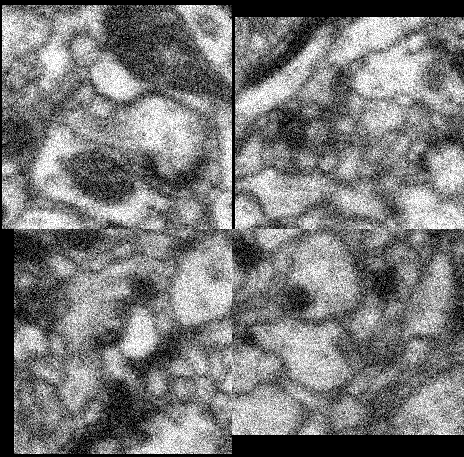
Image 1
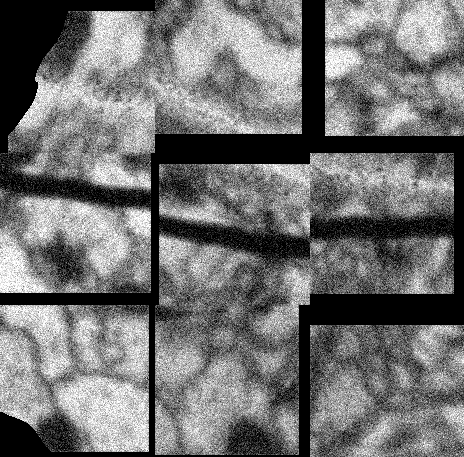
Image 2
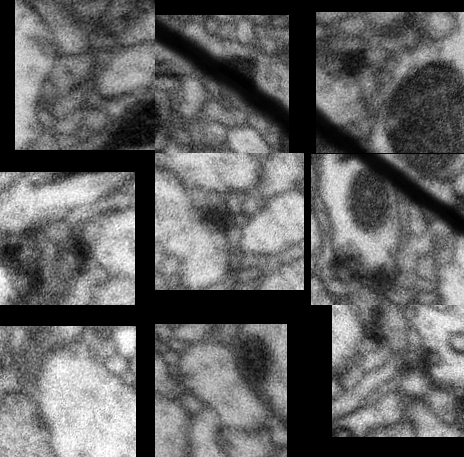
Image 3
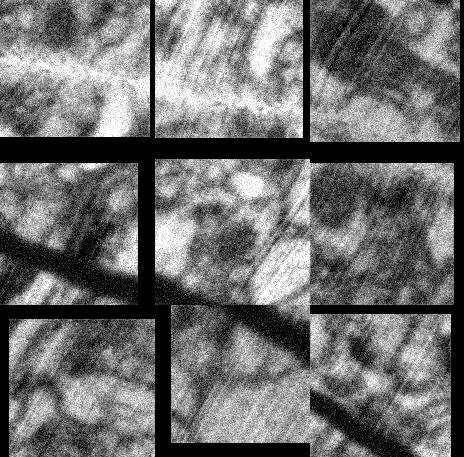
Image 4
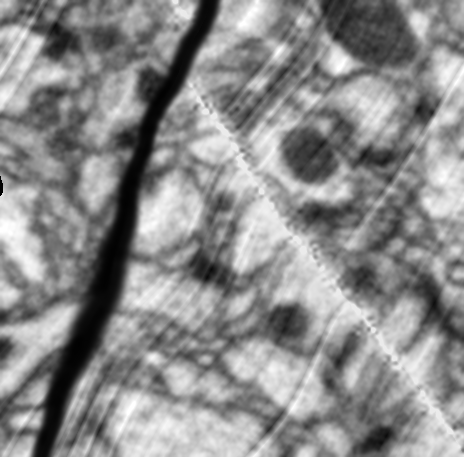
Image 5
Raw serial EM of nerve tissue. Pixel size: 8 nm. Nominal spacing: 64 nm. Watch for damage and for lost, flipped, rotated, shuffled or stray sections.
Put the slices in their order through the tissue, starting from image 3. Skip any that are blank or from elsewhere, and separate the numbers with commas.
3, 5, 1, 4, 2

